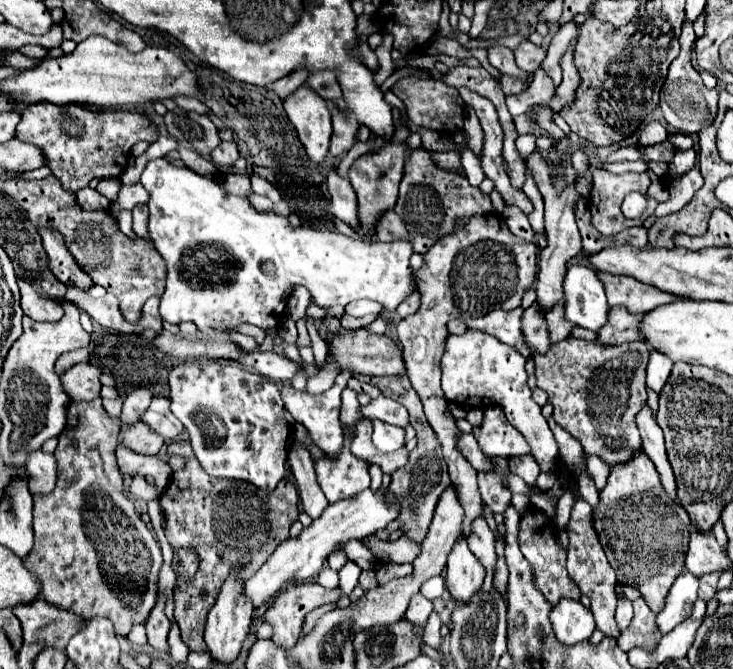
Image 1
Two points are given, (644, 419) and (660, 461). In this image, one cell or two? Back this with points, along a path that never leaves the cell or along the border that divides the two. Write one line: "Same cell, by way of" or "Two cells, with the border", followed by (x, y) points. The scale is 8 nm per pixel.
Same cell, by way of (658, 450)

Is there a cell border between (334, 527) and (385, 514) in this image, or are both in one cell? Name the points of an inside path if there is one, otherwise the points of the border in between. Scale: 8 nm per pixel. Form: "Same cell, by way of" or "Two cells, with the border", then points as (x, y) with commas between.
Same cell, by way of (359, 517)

